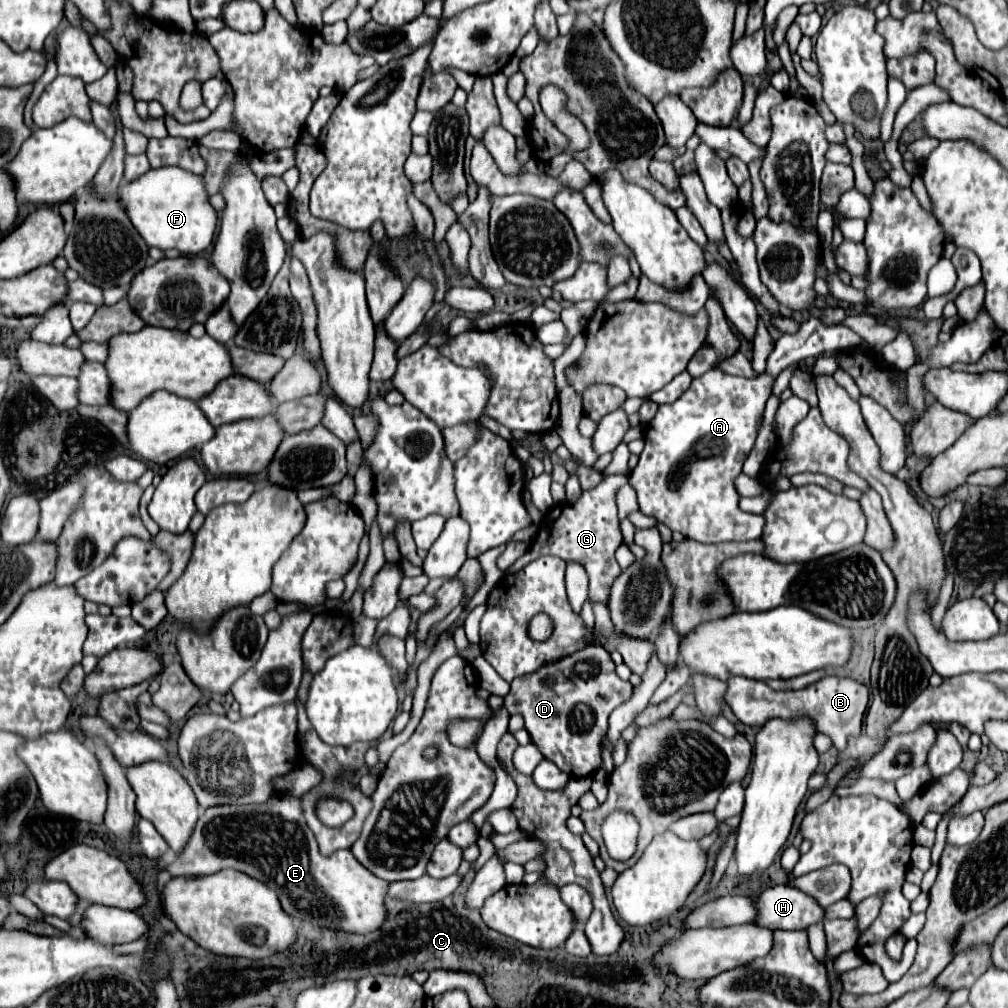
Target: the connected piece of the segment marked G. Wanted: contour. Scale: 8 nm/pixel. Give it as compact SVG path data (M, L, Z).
M604 474L604 480L590 488L584 490L582 496L578 498L576 504L558 504L554 506L548 514L542 516L542 522L538 526L538 534L532 540L528 552L520 556L508 572L518 572L526 564L530 564L538 556L558 556L562 560L576 560L582 562L584 568L588 570L590 576L590 602L608 602L608 590L620 574L620 566L614 558L616 548L622 544L622 534L618 526L618 510L616 510L616 490L628 482L628 476L624 474Z

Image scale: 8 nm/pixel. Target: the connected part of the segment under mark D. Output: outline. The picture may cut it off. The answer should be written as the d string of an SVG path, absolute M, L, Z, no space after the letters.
M588 646L558 660L554 670L542 670L536 680L522 678L520 682L516 678L510 686L510 694L504 698L506 710L524 718L530 738L544 758L552 758L572 778L592 776L596 772L602 760L600 744L608 730L608 716L634 694L634 686L618 678L610 652L602 646Z

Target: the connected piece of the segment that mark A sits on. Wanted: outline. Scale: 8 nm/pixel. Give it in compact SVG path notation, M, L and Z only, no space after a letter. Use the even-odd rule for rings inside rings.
M816 316L802 322L796 334L782 334L776 340L776 348L768 358L766 372L758 374L754 378L738 378L724 374L722 370L710 370L700 378L694 378L690 388L674 402L674 404L662 404L658 408L658 414L648 424L644 440L646 446L640 454L638 466L630 474L630 486L638 494L640 512L648 516L656 516L662 524L666 524L670 530L684 534L690 540L710 544L710 542L748 542L758 540L760 532L764 528L764 516L760 514L748 514L738 508L738 492L734 486L736 476L742 472L742 464L748 458L756 436L758 426L764 414L766 400L772 394L772 384L778 378L778 374L792 362L800 362L802 358L820 354L820 352L836 352L836 350L860 350L866 348L866 340L860 338L856 332L844 326L824 326Z

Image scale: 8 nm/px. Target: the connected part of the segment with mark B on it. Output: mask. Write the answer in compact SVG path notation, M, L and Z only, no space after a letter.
M738 676L728 680L728 692L726 692L726 702L742 724L762 726L770 718L796 718L808 714L816 722L816 730L832 738L836 750L844 750L850 736L860 736L868 698L870 692L864 684L852 678L838 678L838 676L824 676L820 682L814 682L812 686L806 686L804 690L796 692L772 690L766 682Z

